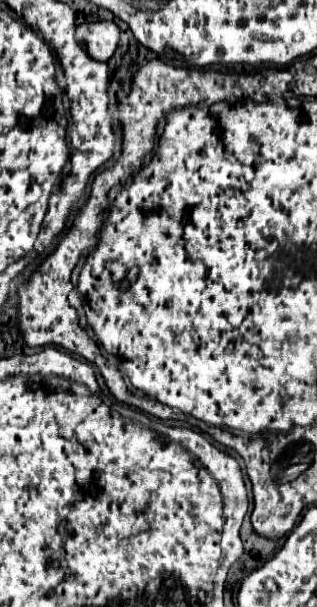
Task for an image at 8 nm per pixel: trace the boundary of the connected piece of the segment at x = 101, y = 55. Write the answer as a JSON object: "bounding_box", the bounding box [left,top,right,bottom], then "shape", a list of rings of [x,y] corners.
{"bounding_box":[75,21,119,61],"shape":[[[113,21],[83,23],[75,31],[75,39],[97,61],[109,61],[119,43],[119,27]]]}

